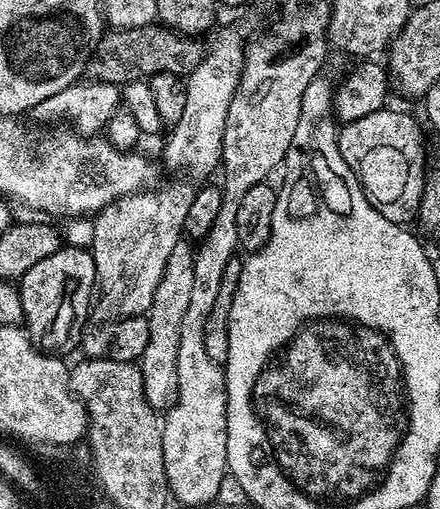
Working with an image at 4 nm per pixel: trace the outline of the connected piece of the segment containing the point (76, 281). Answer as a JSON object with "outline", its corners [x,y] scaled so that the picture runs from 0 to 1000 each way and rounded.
{"outline":[[[202,485],[132,487],[127,499],[82,515],[82,523],[73,523],[73,530],[50,542],[39,560],[50,595],[50,627],[57,650],[84,682],[132,688],[123,684],[157,672],[177,637],[177,605],[195,605],[202,597],[207,603],[220,556],[218,515]]]}

